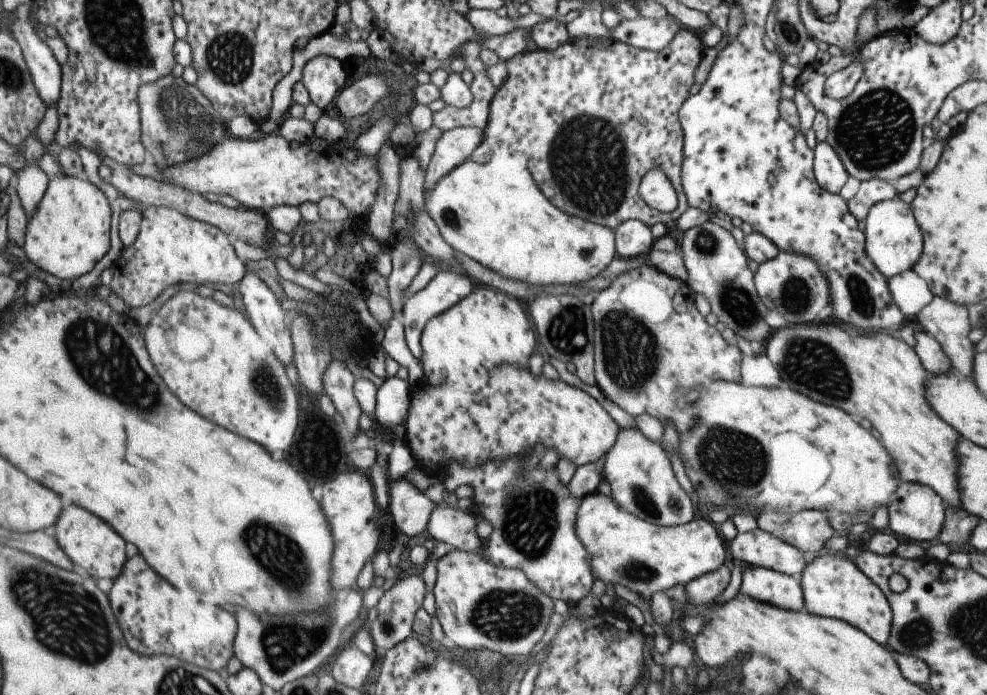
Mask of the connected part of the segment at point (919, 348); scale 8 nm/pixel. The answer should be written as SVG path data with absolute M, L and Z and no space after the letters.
M915 331L912 347L925 372L937 374L951 369L948 358L941 350L939 343L933 338L933 335L927 332Z

